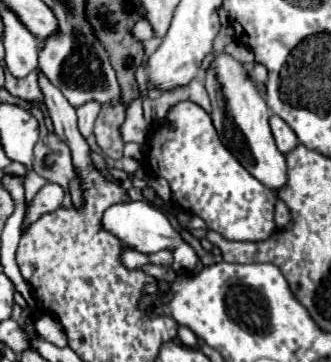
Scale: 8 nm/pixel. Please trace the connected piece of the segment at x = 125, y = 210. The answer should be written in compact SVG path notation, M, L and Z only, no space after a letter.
M130 201L130 203L112 205L110 209L104 211L102 225L108 231L112 231L116 237L120 237L128 247L132 247L140 253L156 253L160 249L170 249L174 253L174 271L176 273L190 273L196 267L196 263L200 261L198 253L182 239L178 229L174 229L170 225L168 217L144 201Z

